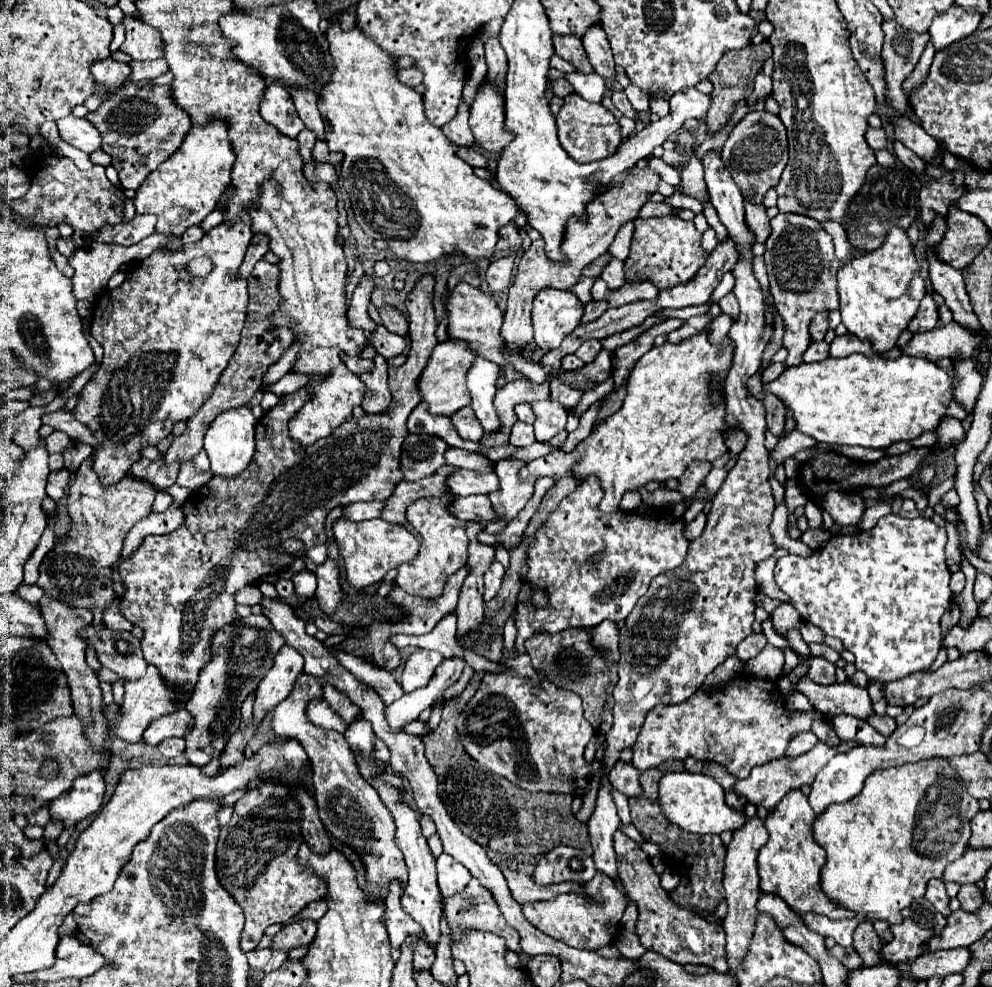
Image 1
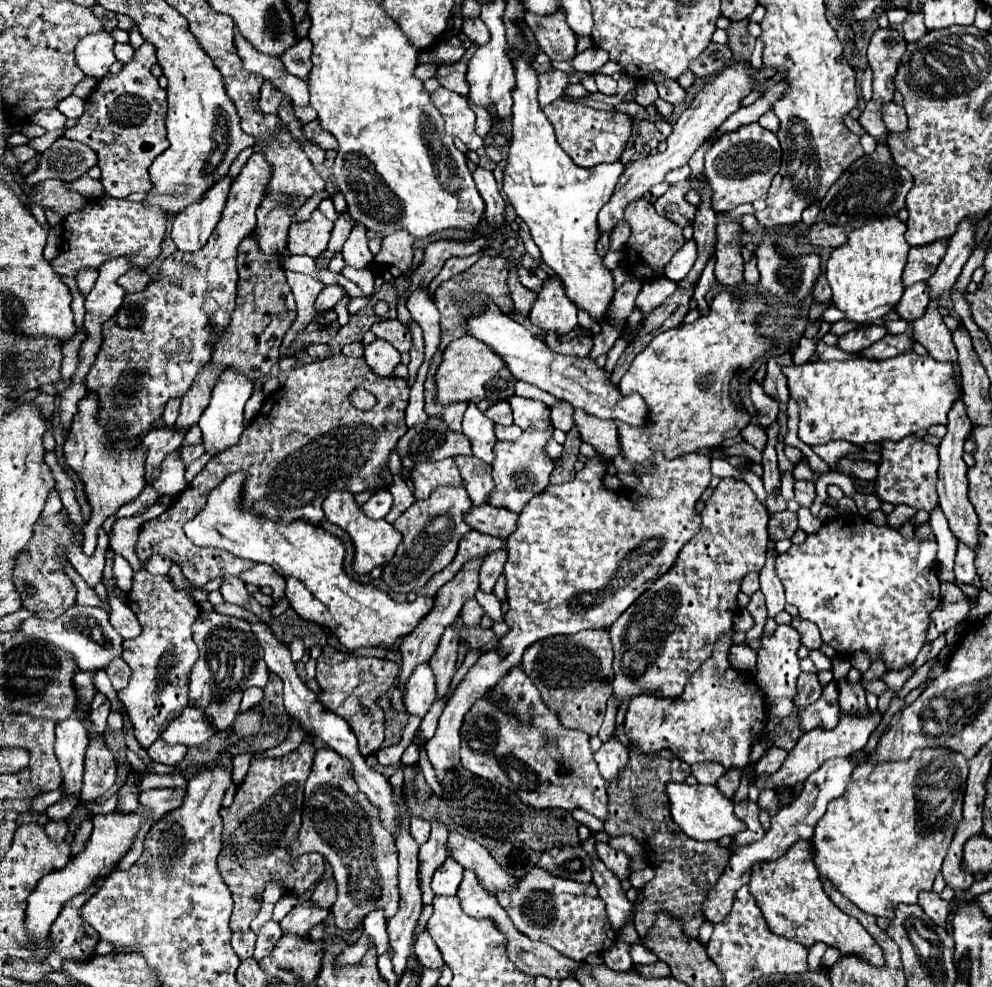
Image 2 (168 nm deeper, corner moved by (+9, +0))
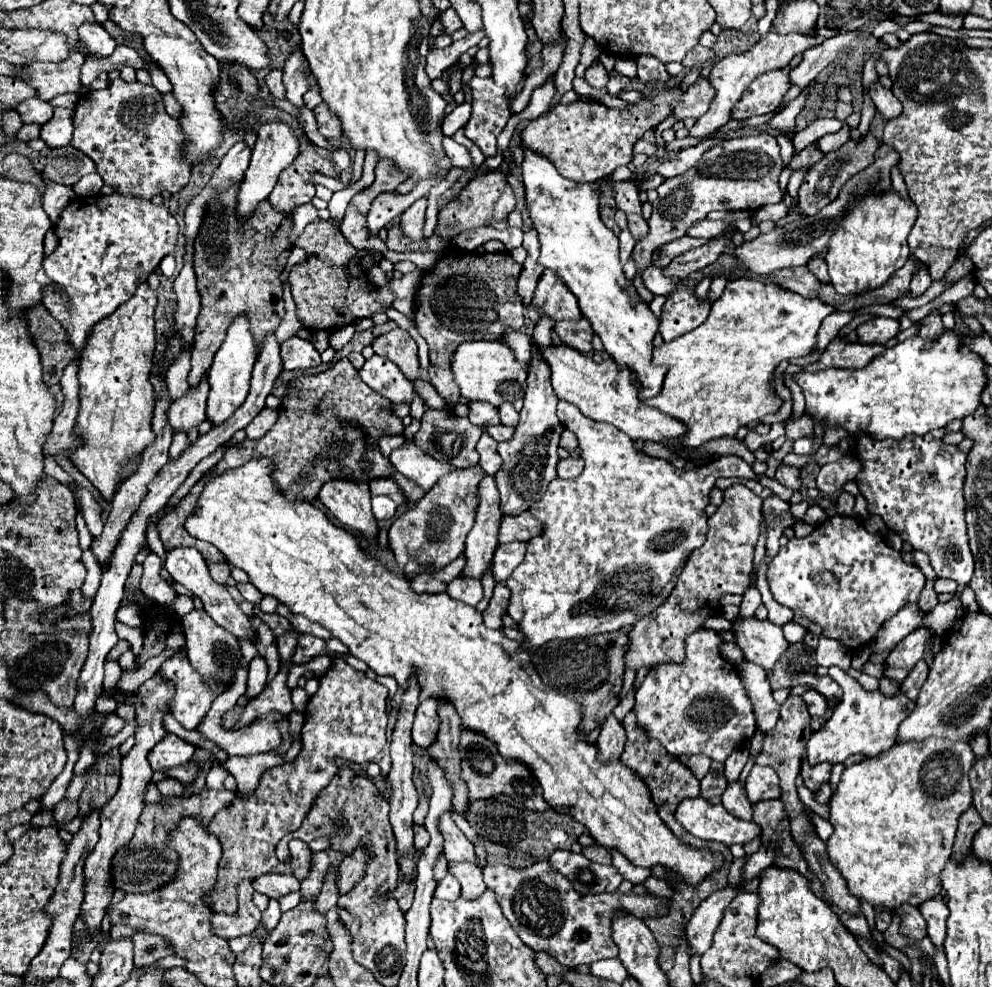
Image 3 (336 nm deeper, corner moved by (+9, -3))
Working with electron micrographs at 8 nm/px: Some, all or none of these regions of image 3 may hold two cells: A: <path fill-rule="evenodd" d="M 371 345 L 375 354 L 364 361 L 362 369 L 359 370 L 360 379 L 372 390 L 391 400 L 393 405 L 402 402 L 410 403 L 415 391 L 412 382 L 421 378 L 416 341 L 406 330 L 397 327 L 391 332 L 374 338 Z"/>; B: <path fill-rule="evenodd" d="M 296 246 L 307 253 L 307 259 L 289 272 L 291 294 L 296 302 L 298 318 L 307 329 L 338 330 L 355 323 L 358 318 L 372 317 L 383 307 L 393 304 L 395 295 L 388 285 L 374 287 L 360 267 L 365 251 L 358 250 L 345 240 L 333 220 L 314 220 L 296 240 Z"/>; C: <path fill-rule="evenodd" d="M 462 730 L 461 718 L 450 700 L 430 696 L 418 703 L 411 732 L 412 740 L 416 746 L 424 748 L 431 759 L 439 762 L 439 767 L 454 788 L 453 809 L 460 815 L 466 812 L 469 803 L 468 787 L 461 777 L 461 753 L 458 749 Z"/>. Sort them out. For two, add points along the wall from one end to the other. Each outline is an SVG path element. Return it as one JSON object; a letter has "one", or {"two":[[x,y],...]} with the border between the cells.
{"A":{"two":[[375,353],[390,359],[411,382]]},"B":"one","C":{"two":[[437,699],[436,710],[439,723],[433,742],[425,749]]}}

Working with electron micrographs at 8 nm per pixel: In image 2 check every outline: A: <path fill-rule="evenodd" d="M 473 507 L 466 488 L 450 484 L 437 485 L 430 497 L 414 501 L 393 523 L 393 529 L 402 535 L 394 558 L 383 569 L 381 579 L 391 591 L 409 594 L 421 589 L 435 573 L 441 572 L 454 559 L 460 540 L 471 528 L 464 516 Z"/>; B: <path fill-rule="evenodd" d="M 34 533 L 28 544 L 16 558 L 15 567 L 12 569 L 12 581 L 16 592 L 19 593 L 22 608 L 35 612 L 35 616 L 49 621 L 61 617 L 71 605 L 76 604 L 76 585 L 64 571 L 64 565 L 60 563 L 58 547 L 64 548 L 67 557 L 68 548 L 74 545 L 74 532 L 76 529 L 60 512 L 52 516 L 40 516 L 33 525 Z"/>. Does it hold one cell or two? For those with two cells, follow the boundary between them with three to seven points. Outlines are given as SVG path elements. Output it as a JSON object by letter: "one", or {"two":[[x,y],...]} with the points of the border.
{"A":"one","B":"one"}

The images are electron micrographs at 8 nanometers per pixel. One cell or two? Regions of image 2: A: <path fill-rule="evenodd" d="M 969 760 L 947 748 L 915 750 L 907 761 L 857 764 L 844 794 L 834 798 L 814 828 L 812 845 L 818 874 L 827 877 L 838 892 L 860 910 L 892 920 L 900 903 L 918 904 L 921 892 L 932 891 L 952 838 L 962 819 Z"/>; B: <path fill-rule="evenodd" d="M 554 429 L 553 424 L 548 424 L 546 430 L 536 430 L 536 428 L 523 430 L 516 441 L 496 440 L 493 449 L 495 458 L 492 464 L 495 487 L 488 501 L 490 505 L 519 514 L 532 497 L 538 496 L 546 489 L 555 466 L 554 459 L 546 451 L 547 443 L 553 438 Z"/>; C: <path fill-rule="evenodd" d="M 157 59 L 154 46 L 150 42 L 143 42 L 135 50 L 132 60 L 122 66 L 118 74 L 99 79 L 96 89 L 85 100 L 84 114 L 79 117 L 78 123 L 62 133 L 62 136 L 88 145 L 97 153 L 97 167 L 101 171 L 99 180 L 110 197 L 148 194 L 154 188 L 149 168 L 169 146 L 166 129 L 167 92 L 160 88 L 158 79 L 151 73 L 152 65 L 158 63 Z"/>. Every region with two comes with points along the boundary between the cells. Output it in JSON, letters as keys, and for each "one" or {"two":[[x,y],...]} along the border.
{"A":"one","B":"one","C":"one"}

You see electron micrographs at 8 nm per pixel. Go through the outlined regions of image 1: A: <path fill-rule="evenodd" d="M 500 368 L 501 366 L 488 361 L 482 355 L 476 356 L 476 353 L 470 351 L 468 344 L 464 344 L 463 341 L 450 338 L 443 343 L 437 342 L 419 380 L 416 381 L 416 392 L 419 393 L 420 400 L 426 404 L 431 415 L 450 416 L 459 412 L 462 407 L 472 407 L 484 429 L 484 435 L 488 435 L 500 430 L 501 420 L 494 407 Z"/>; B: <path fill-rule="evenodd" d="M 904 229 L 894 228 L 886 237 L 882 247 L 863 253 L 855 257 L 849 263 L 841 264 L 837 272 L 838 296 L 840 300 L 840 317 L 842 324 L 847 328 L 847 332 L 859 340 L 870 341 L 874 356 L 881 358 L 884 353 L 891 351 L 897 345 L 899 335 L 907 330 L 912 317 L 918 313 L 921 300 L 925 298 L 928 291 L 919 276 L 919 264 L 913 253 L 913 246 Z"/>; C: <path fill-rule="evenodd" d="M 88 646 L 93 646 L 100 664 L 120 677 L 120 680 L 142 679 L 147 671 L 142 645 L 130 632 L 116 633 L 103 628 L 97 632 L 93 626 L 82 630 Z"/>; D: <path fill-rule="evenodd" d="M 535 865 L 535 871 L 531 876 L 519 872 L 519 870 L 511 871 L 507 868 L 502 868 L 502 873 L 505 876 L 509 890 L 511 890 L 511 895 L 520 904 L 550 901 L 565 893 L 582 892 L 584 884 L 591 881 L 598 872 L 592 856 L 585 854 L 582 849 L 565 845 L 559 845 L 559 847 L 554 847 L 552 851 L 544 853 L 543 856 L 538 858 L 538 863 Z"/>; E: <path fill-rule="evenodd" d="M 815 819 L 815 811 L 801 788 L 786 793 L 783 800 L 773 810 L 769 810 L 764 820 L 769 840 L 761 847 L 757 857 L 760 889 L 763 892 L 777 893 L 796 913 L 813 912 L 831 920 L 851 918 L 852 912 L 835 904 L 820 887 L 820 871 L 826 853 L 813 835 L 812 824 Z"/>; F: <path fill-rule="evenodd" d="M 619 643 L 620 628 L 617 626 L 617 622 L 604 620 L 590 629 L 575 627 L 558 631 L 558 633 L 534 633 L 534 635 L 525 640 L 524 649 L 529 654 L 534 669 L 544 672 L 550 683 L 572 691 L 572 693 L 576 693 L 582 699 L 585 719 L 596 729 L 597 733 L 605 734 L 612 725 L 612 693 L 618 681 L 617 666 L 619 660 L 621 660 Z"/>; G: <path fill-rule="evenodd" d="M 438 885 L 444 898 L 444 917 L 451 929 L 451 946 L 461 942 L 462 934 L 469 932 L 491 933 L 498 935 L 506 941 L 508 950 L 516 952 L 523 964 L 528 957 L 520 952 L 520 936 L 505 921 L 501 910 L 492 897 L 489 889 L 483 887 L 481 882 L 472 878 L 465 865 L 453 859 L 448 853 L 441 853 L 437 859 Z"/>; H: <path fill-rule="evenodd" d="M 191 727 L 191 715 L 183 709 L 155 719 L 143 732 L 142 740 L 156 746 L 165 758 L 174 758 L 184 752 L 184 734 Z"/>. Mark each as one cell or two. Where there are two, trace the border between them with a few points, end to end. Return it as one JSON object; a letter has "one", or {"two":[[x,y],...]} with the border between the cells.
{"A":{"two":[[476,356],[465,373],[465,384],[471,397],[470,405]]},"B":"one","C":"one","D":{"two":[[531,876],[530,878],[539,885],[561,881],[574,881],[583,884]]},"E":"one","F":{"two":[[589,629],[590,647],[603,658],[606,666],[616,667]]},"G":{"two":[[471,877],[461,890],[444,898]]},"H":{"two":[[183,738],[181,736],[170,736],[155,745]]}}

